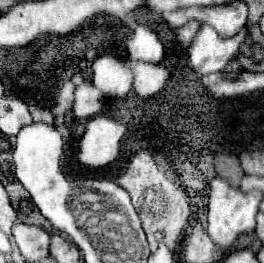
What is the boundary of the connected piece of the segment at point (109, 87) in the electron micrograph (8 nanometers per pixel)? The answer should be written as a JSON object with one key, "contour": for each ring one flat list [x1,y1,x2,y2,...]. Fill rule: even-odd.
{"contour":[[101,53,93,61,93,85,107,97,125,97,133,87,129,61]]}

